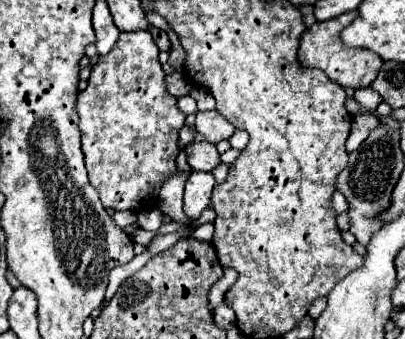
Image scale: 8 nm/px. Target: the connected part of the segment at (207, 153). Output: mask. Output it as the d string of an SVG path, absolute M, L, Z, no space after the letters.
M192 142L186 146L188 164L196 172L212 172L220 164L220 154L214 144L208 142Z

